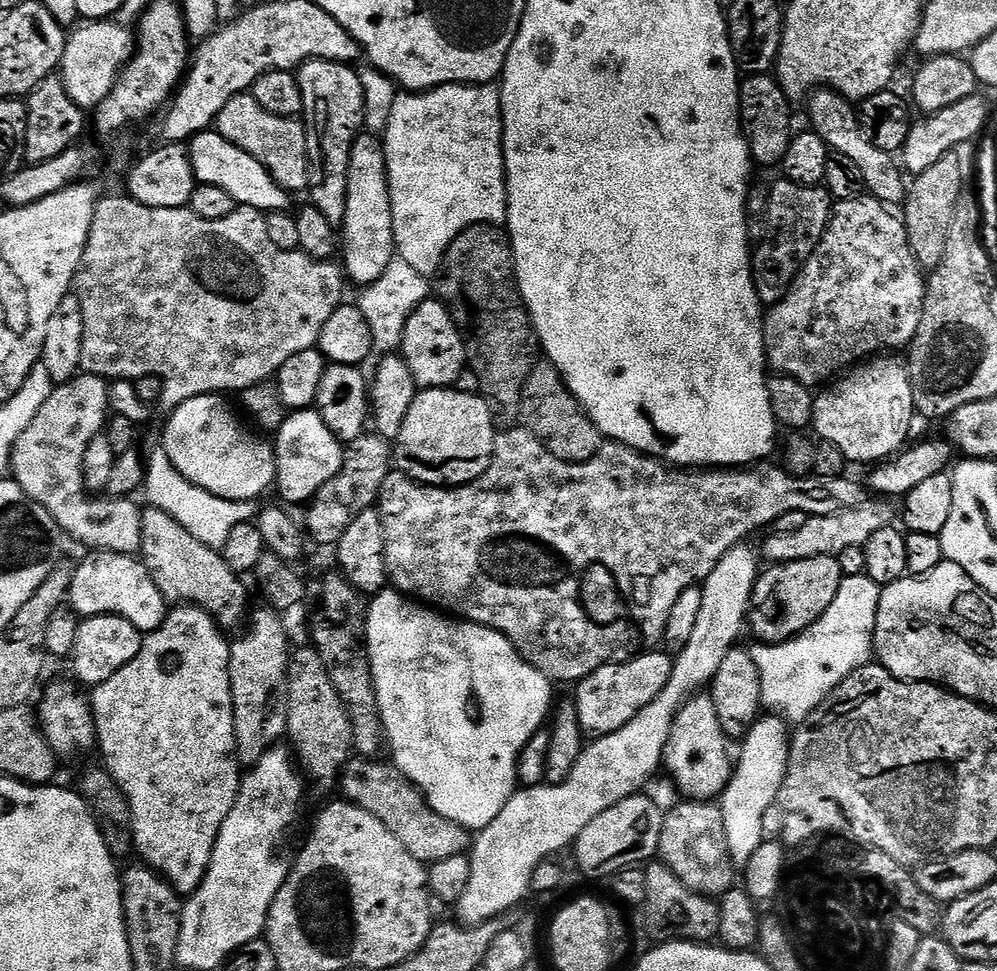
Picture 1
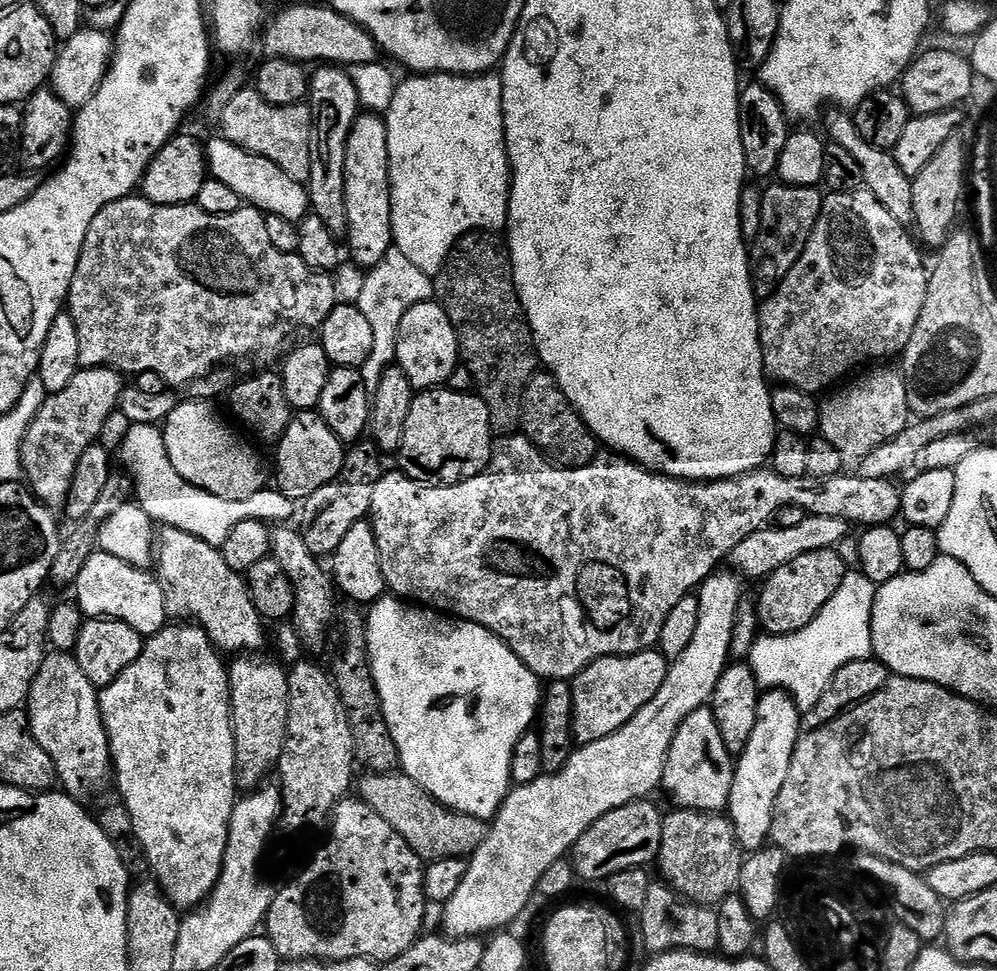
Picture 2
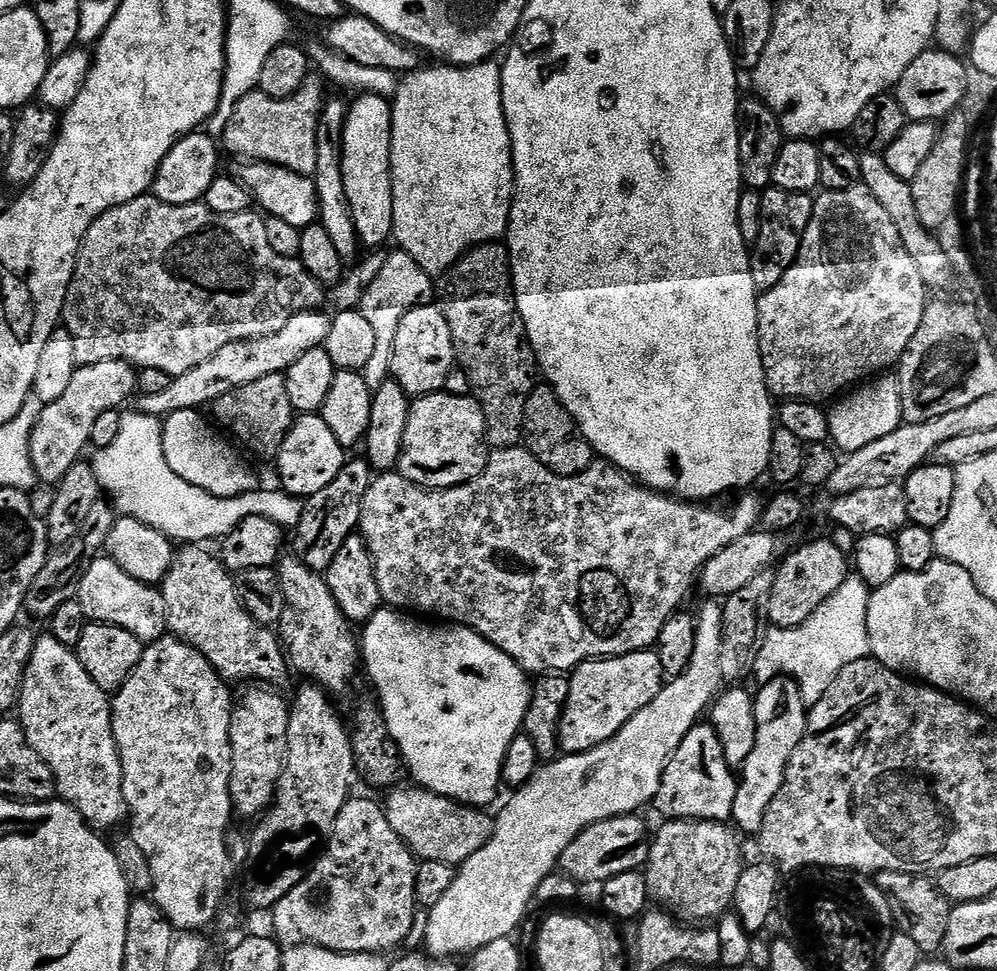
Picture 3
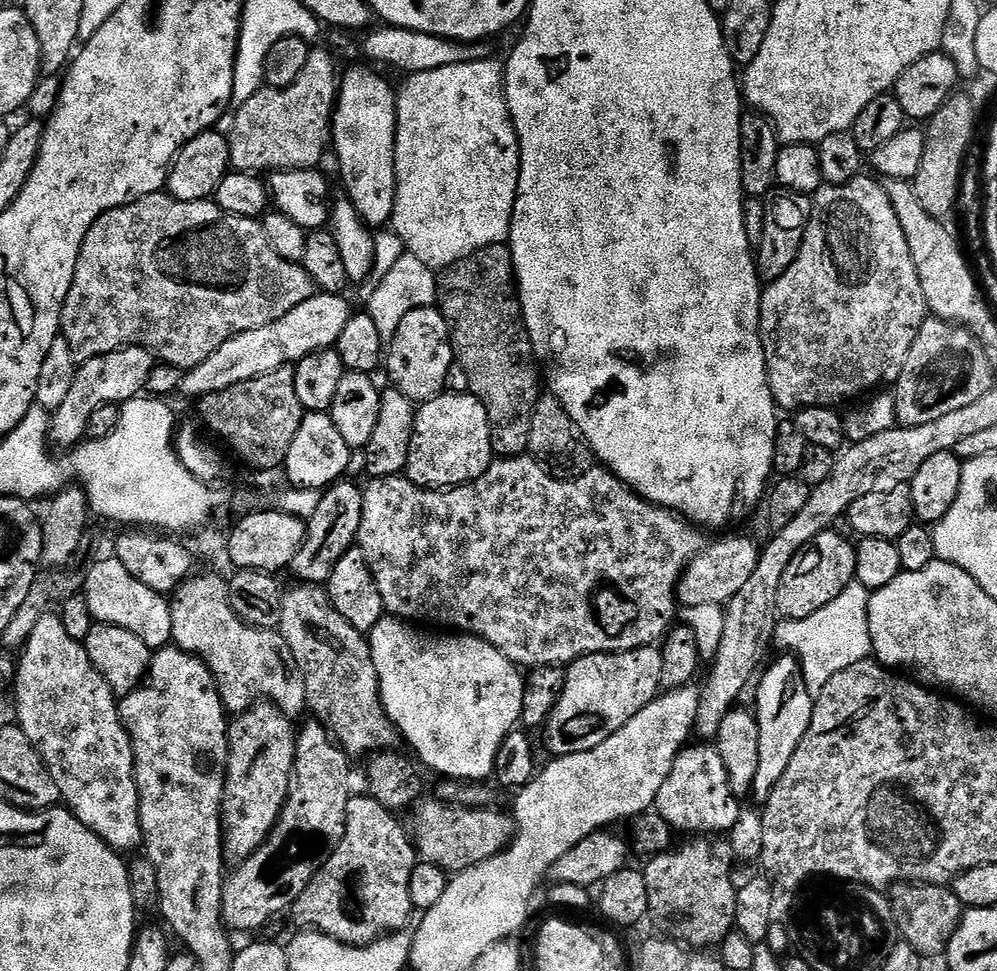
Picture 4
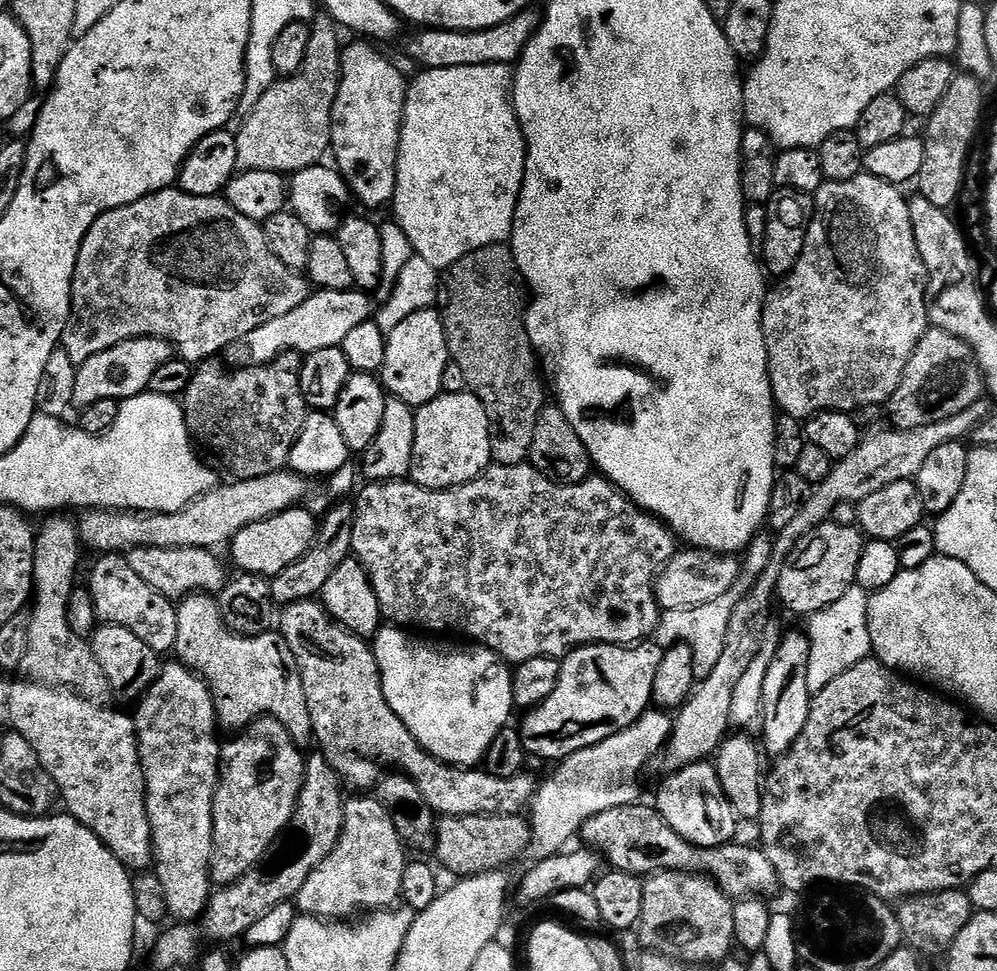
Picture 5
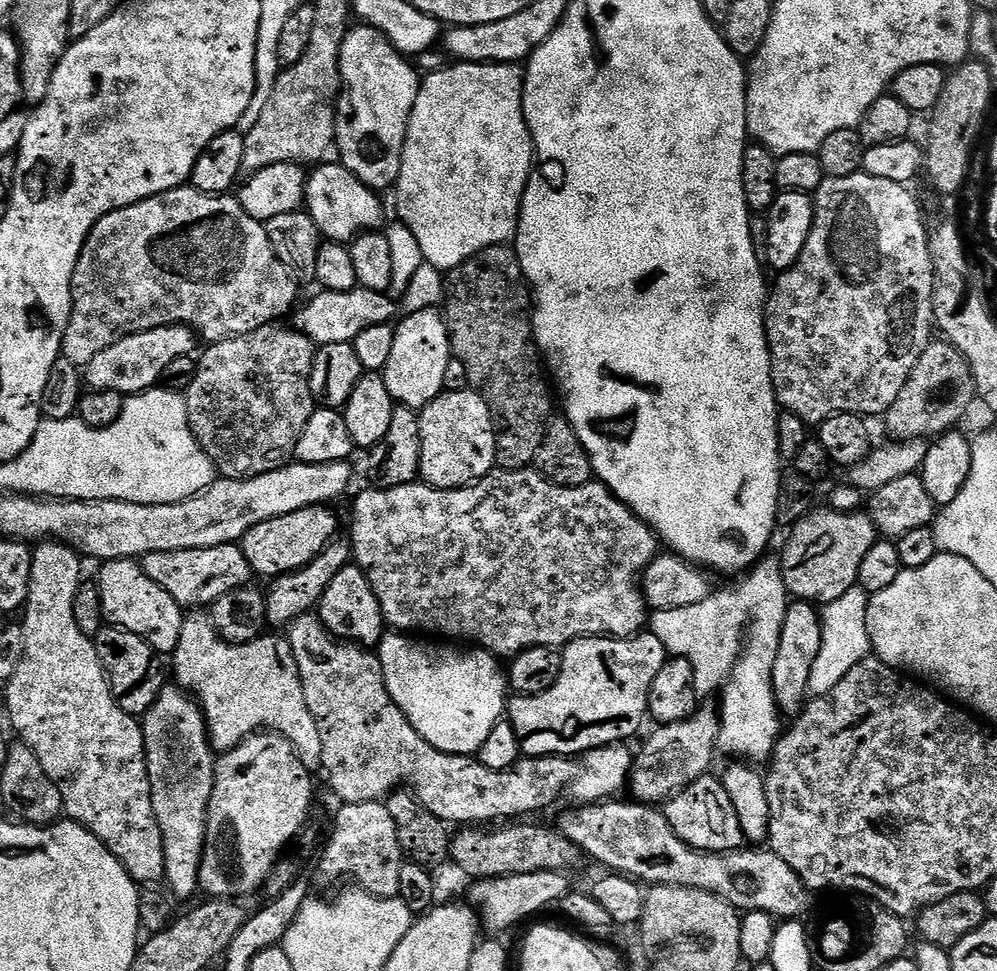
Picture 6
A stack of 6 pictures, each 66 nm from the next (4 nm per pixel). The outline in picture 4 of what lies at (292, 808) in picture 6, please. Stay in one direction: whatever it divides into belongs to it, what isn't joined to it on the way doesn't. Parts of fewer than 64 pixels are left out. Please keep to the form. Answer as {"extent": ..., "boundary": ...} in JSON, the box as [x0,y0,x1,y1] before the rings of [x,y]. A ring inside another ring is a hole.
{"extent":[220,702,297,865],"boundary":[[[257,702],[228,725],[228,767],[224,774],[224,811],[220,813],[220,822],[224,825],[224,859],[229,865],[242,863],[262,846],[288,801],[297,734],[292,724],[293,721],[282,714],[276,704]]]}

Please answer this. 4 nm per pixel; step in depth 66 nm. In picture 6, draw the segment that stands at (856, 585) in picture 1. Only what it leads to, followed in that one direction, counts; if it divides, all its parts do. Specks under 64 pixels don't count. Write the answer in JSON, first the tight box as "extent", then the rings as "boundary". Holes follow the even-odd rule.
{"extent":[809,586,872,697],"boundary":[[[857,586],[846,590],[842,598],[823,605],[822,648],[818,650],[818,658],[814,658],[814,670],[810,670],[809,697],[824,696],[830,690],[834,690],[834,686],[838,686],[838,682],[842,682],[842,678],[846,678],[846,674],[850,674],[850,670],[858,666],[858,662],[869,659],[872,652],[870,634],[866,630],[869,599],[869,593]]]}

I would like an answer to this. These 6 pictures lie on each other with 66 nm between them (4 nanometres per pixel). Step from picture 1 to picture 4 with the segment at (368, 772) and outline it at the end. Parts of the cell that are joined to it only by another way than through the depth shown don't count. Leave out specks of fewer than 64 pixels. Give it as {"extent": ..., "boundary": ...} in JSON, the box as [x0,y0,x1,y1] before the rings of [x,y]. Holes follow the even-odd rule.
{"extent":[410,798,514,874],"boundary":[[[439,798],[425,799],[415,805],[410,835],[420,860],[443,868],[449,874],[464,872],[478,862],[494,858],[508,846],[514,835],[514,820],[487,808],[462,808],[458,804],[445,804]]]}

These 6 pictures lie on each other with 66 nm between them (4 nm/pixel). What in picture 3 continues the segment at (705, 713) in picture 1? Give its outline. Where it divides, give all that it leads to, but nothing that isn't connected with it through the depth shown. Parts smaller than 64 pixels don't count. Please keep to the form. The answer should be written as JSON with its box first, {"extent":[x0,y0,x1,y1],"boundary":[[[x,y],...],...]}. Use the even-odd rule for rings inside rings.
{"extent":[660,722,738,822],"boundary":[[[697,722],[682,738],[678,750],[670,758],[666,770],[662,774],[660,783],[660,796],[676,800],[684,796],[676,804],[675,815],[690,820],[718,820],[728,822],[732,820],[732,807],[734,806],[735,787],[738,783],[735,775],[729,774],[723,767],[716,768],[716,764],[708,756],[716,756],[720,743],[718,734],[712,729],[711,723]]]}

